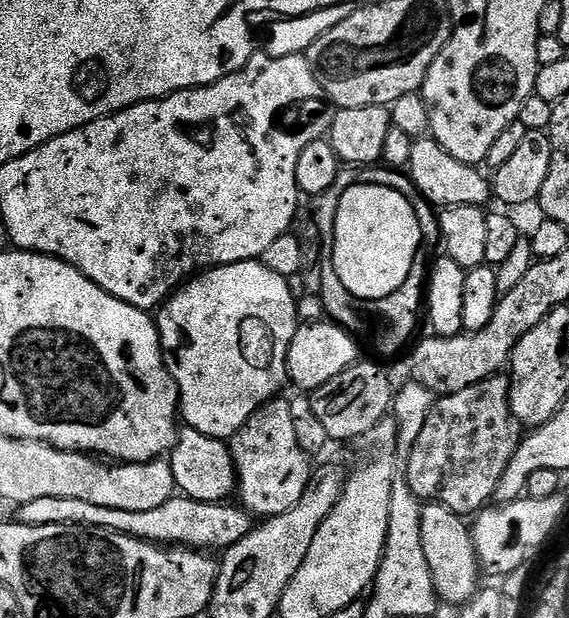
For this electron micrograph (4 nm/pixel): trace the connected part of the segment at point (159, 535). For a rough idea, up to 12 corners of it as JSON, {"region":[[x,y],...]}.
{"region":[[174,495],[150,511],[30,499],[21,525],[89,525],[223,551],[254,527],[236,503]]}

